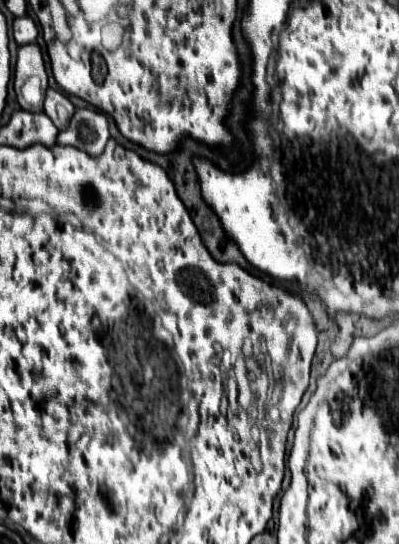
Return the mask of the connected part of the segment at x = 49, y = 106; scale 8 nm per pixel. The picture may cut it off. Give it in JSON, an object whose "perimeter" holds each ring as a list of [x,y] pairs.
{"perimeter":[[[48,88],[44,98],[44,114],[54,122],[58,130],[64,130],[74,114],[74,106],[62,92]]]}

